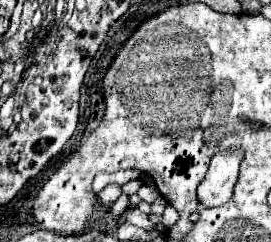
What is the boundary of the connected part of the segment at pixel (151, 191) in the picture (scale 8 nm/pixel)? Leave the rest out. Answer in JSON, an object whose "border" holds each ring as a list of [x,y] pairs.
{"border":[[[143,185],[137,195],[145,202],[152,204],[160,195],[155,185]]]}

